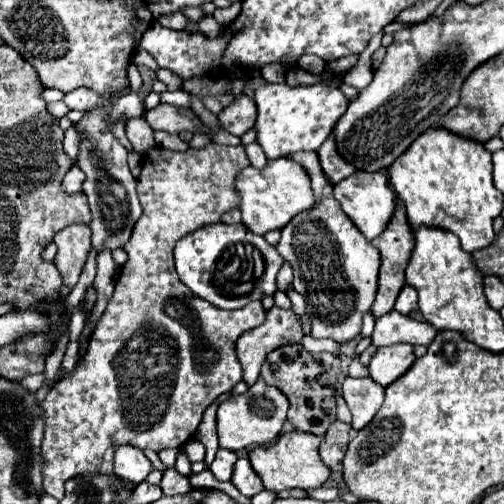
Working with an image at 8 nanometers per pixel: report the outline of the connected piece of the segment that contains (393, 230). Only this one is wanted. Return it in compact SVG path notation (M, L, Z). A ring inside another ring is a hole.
M397 198L397 206L395 206L395 216L391 216L391 222L387 224L387 228L383 230L381 236L377 236L371 242L375 248L379 248L381 252L381 272L379 272L379 290L375 296L375 302L371 306L373 316L383 316L385 312L393 310L395 298L401 292L403 284L405 284L405 268L411 260L411 252L413 252L413 232L407 228L407 216L405 216L405 204L403 200Z

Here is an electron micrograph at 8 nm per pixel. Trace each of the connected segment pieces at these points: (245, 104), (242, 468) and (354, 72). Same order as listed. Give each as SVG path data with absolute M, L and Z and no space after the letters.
M241 94L227 108L223 108L223 112L217 118L219 118L219 124L223 126L223 130L227 130L229 134L235 134L235 136L243 136L247 130L251 130L255 126L257 106L255 106L253 98L249 98L247 94Z
M239 458L237 464L235 464L235 472L233 472L233 478L231 482L237 486L237 490L245 496L255 496L257 492L265 490L263 488L263 482L259 480L259 476L255 474L255 470L251 468L249 460L247 458Z
M383 32L375 34L375 38L369 42L369 46L359 54L357 64L355 64L355 66L345 74L345 78L343 78L347 84L355 86L357 90L363 90L363 88L371 82L371 78L373 78L373 70L371 70L371 56L373 56L373 52L381 46L381 38L383 38Z

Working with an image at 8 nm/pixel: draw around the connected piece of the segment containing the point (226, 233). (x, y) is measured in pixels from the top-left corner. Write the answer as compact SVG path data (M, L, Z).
M205 224L183 236L175 246L175 266L181 282L195 296L223 310L237 310L251 300L275 294L275 276L283 262L275 246L267 244L263 236L251 234L243 224Z

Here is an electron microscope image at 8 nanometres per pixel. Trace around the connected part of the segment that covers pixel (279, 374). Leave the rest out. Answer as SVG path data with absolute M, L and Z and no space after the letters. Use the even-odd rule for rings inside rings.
M299 344L291 346L281 346L273 350L263 368L261 368L261 378L269 384L279 388L287 398L289 398L289 414L287 420L301 432L311 432L317 436L325 436L327 428L337 420L337 406L333 392L337 388L337 374L339 374L339 358L329 352L319 352L311 354L303 350Z

